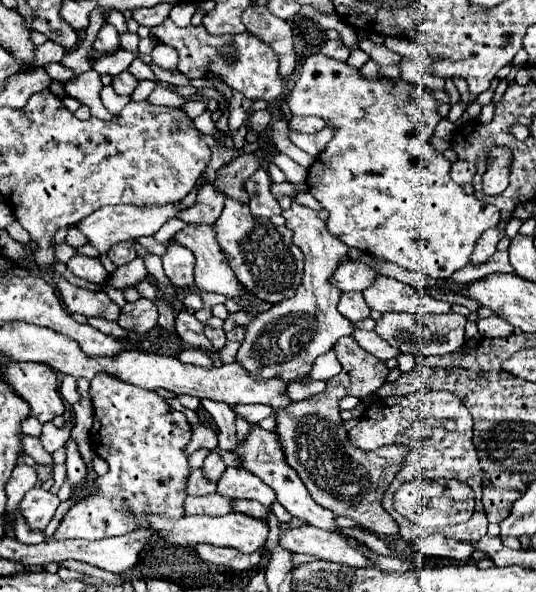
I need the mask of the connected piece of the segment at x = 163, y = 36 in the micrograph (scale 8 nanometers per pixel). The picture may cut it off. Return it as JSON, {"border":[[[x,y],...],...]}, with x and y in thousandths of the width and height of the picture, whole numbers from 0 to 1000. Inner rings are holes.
{"border":[[[310,30],[299,44],[280,47],[280,61],[291,61],[295,71],[321,78],[332,88],[332,118],[351,132],[381,132],[381,125],[396,118],[429,149],[451,155],[459,166],[493,166],[504,176],[519,172],[534,155],[534,139],[519,128],[519,91],[504,74],[489,71],[463,51],[448,57],[392,57],[377,41],[332,47],[317,30]]]}

